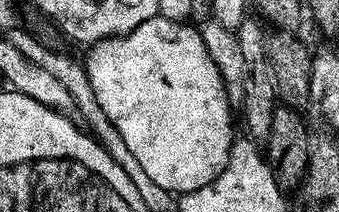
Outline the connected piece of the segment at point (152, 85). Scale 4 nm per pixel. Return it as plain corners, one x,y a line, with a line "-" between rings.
157,16
138,24
138,28
121,38
104,38
89,50
92,51
88,54
86,69
94,96
132,151
131,161
140,165
151,185
179,196
213,182
228,163
232,151
234,106
227,98
223,78
210,58
199,29

